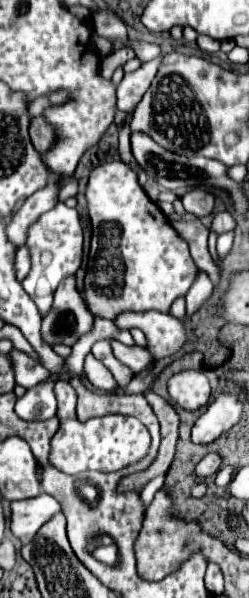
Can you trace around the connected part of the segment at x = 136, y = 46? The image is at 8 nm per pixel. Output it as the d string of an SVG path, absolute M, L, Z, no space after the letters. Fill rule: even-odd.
M128 41L128 45L134 49L135 54L146 63L146 61L150 61L150 59L154 59L154 57L158 57L160 55L160 45L156 45L156 43L144 43L144 41L134 41L134 43L130 43Z

